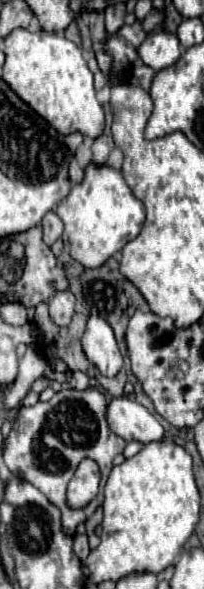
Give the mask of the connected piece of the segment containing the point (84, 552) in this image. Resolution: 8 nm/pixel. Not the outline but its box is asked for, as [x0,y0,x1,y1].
[73,535,89,561]

